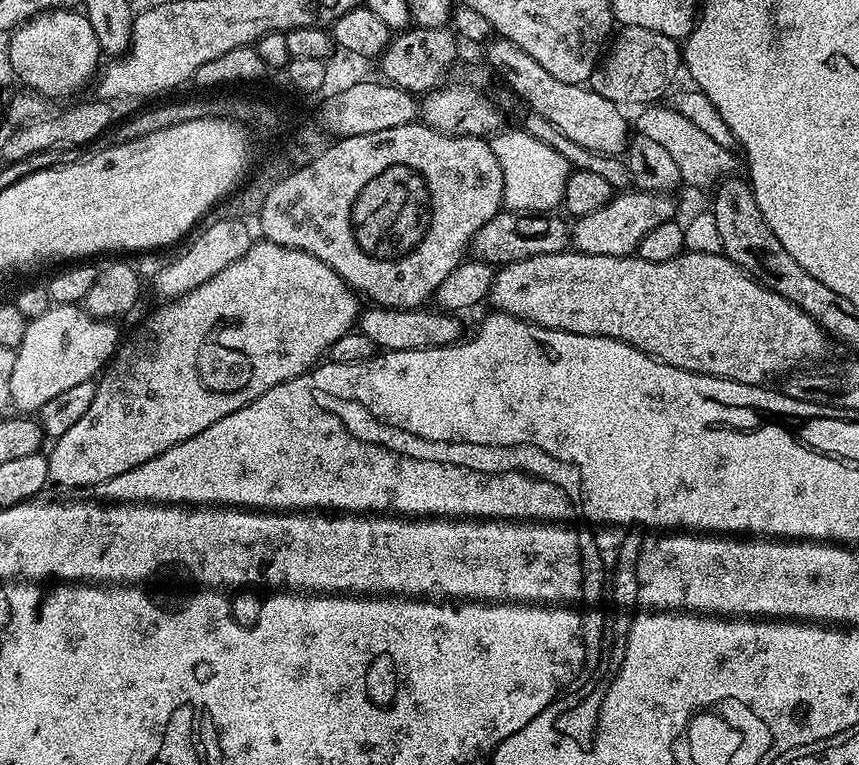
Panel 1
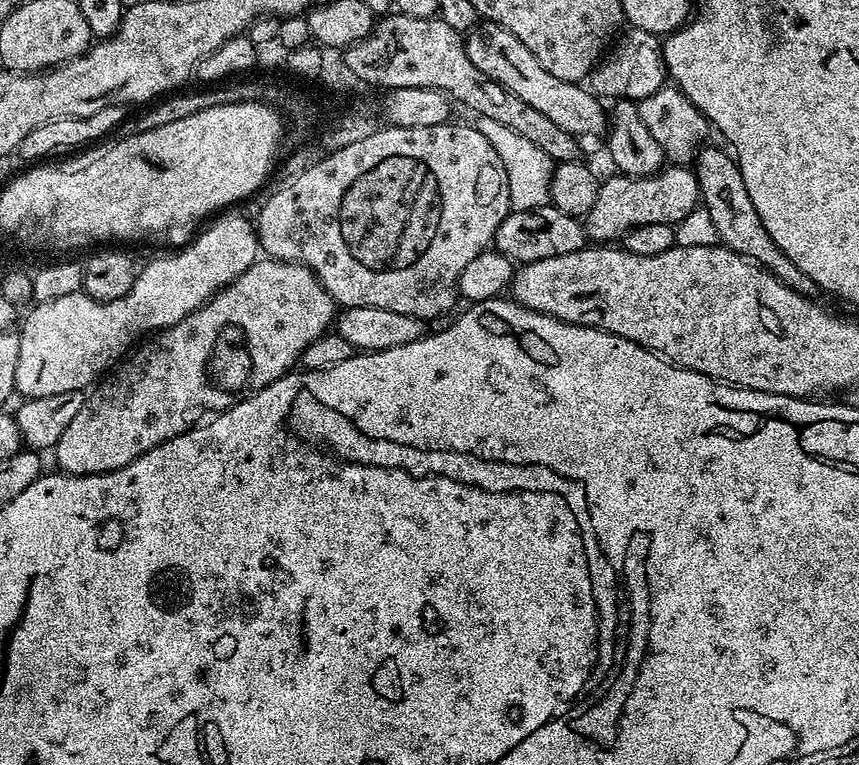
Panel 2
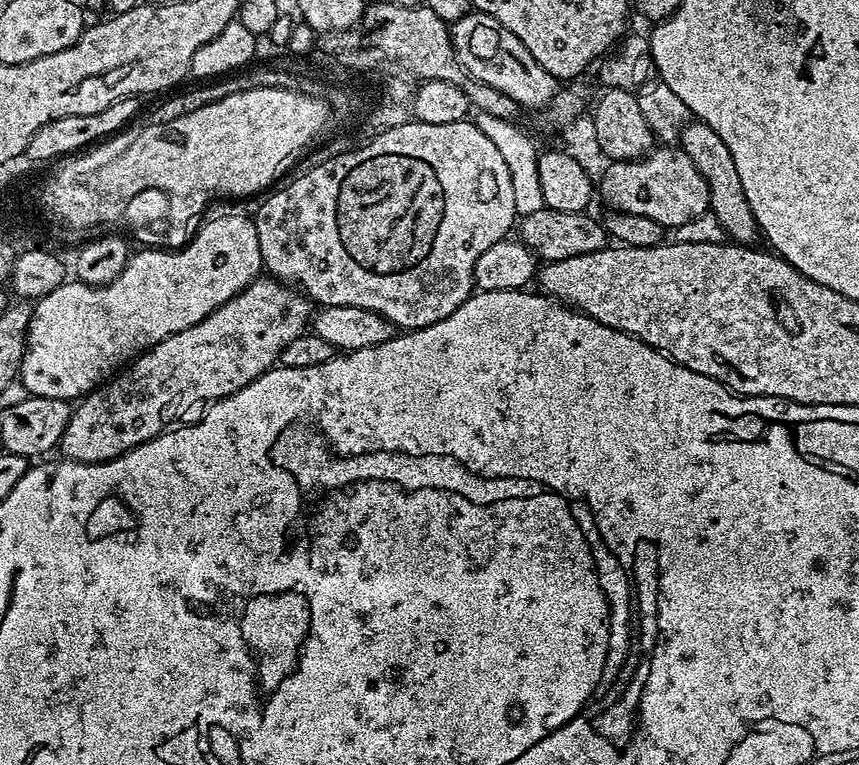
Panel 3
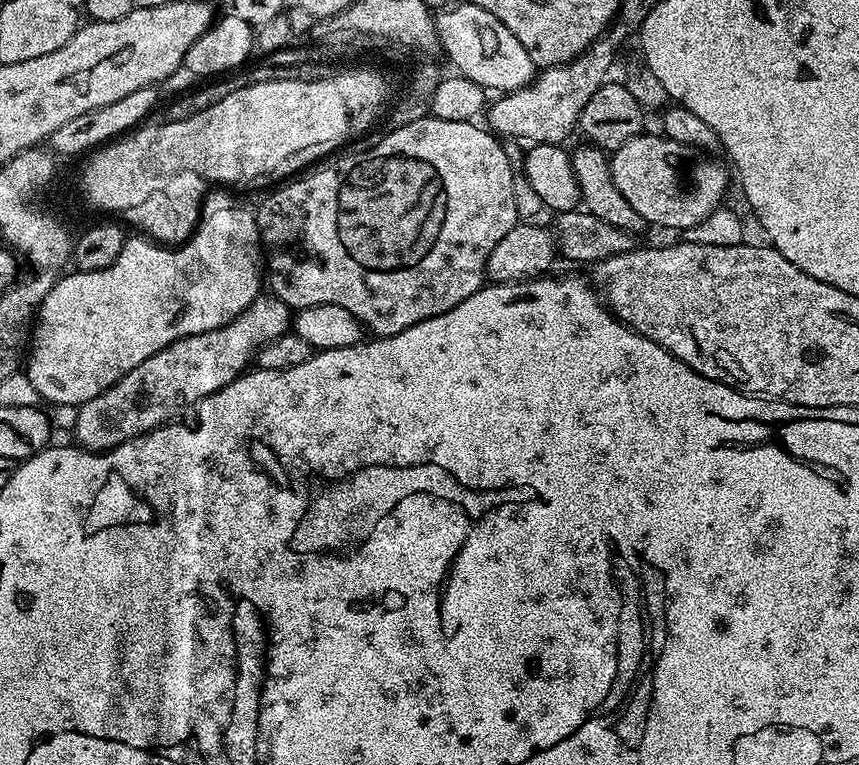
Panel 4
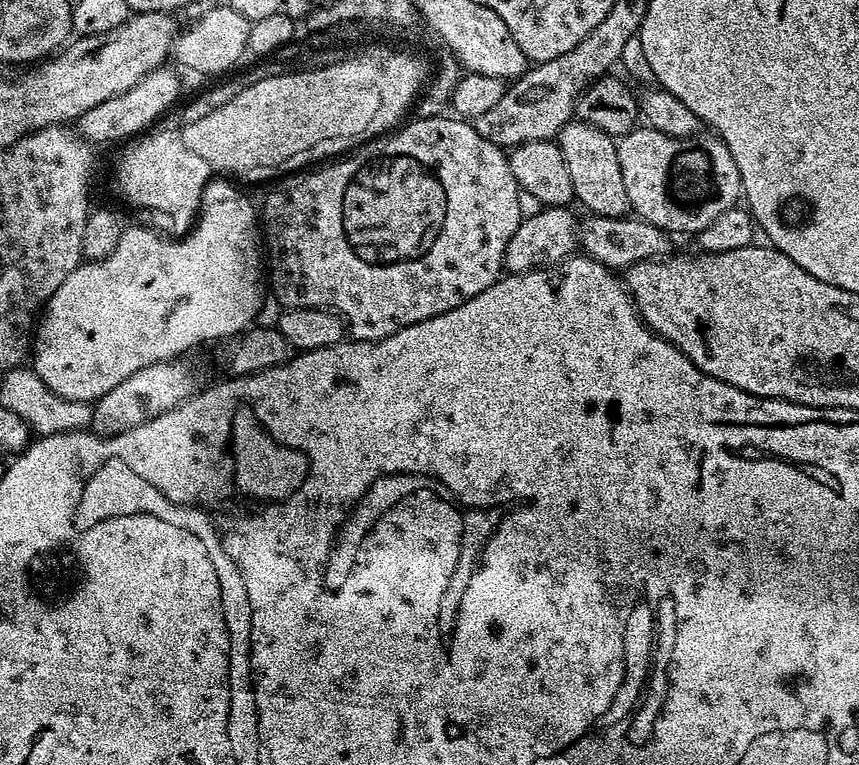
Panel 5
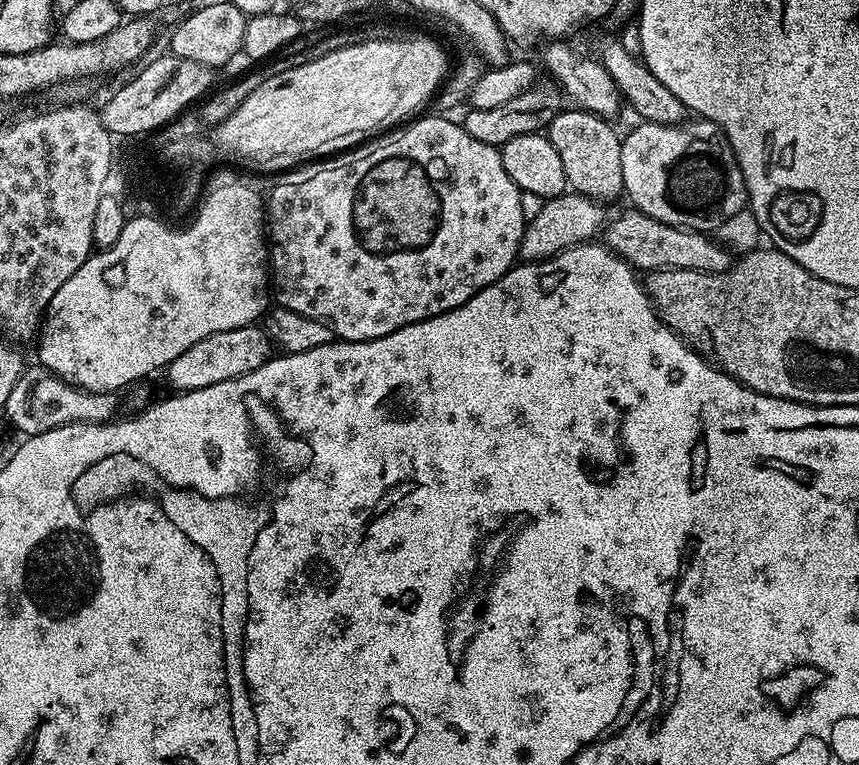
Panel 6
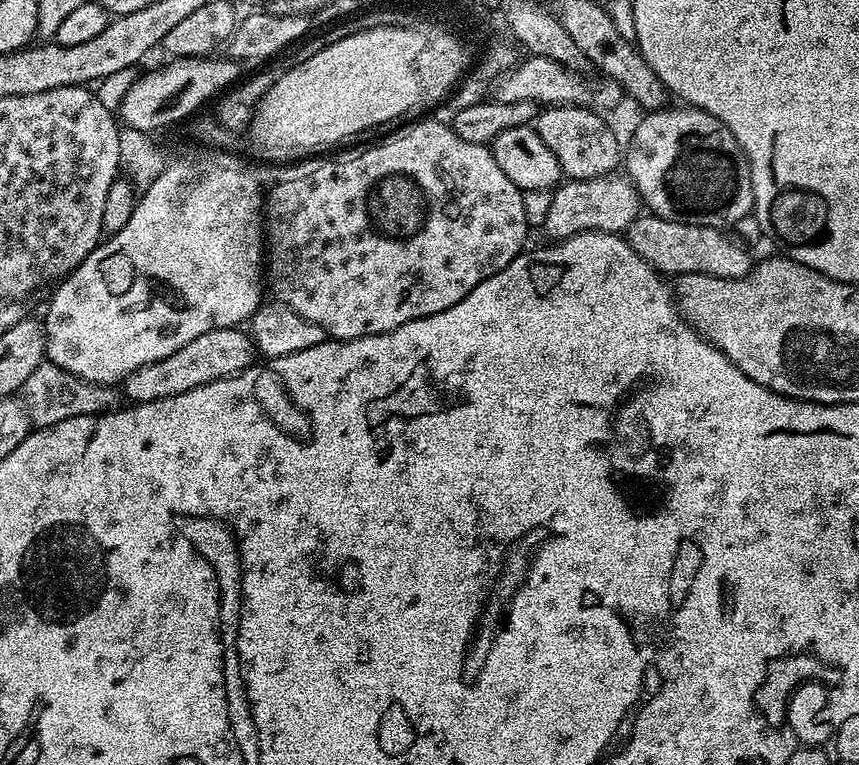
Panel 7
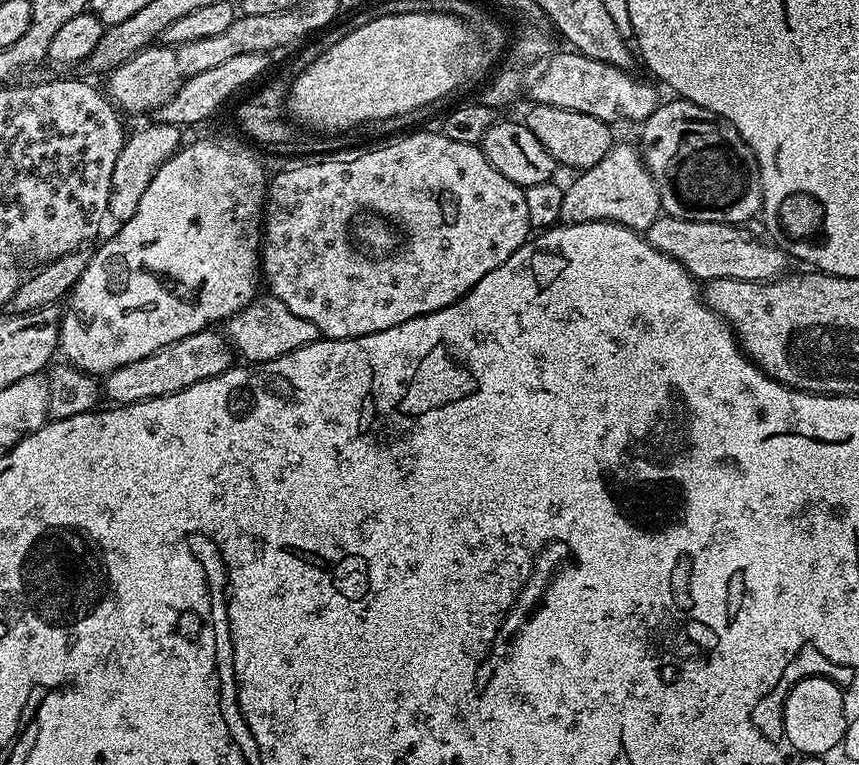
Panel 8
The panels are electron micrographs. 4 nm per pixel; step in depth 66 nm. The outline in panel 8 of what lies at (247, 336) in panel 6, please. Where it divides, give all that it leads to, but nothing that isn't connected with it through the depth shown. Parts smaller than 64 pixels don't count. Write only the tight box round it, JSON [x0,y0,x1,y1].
[102,330,234,405]

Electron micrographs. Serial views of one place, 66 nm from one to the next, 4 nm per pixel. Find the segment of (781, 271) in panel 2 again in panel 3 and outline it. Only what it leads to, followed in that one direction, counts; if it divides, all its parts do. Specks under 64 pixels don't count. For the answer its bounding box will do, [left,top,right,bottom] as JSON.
[678,119,758,245]

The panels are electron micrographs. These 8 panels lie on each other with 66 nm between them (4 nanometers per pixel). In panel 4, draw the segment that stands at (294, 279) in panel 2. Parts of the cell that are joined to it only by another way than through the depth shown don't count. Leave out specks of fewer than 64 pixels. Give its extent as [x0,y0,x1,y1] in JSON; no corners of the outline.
[74,294,293,452]

